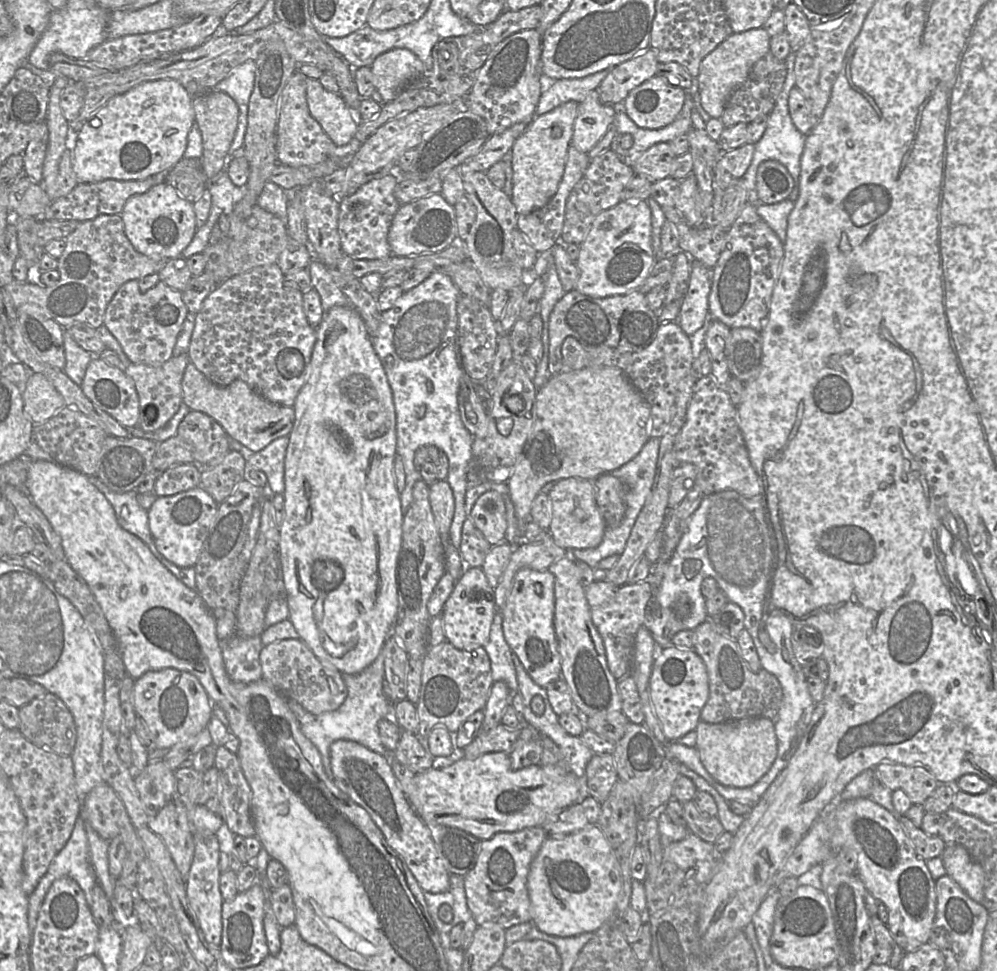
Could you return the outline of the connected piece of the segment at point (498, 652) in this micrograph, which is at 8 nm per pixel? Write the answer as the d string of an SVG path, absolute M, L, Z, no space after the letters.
M499 612L494 617L489 639L483 648L490 659L494 682L505 682L510 690L510 696L518 693L517 675L512 658L514 653L504 638L502 617Z

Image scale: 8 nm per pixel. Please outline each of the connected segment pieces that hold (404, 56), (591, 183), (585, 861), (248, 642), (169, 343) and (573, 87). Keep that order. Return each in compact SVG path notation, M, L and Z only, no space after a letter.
M403 48L391 49L379 55L370 69L381 104L393 101L409 82L425 71L422 61Z
M611 149L592 157L583 177L574 186L567 199L561 240L564 243L578 245L584 242L598 214L622 201L622 194L635 174L634 168L626 164Z
M598 825L587 826L564 839L548 837L531 863L527 880L531 921L540 931L558 937L596 932L613 914L623 889L621 866Z
M234 633L223 641L223 660L229 677L239 683L252 683L262 680L259 654L264 646L260 635L244 637Z
M129 280L119 287L107 305L103 322L132 363L158 366L173 357L188 312L181 291L163 281L159 280L154 287L142 292L137 280Z
M604 69L580 78L561 78L545 89L536 107L536 115L551 111L568 102L581 102L596 91L610 69Z

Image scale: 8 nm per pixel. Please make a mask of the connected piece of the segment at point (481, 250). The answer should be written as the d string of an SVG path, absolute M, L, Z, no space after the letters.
M462 164L455 168L463 181L465 196L476 209L476 217L470 226L463 248L468 258L479 271L490 290L502 288L506 291L520 286L533 278L532 269L525 270L513 246L514 232L518 230L518 212L512 199L503 189L496 187L485 172L473 171Z

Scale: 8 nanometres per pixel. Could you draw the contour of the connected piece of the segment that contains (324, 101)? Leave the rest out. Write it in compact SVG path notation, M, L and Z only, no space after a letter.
M308 78L306 99L310 114L321 125L335 145L345 145L355 137L360 124L355 122L350 109L340 94L326 90L319 80Z

